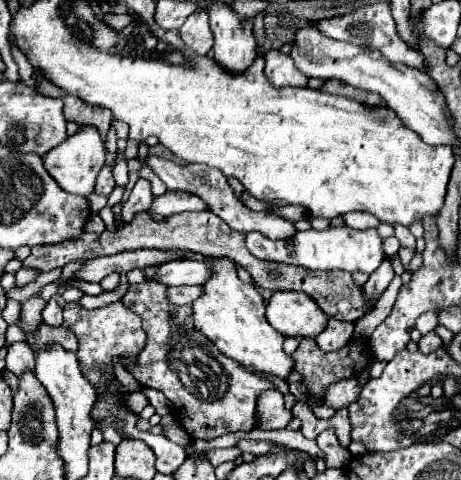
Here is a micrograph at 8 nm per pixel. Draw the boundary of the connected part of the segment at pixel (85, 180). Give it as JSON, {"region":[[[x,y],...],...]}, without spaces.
{"region":[[[80,126],[76,134],[68,136],[62,144],[52,148],[44,156],[44,168],[58,182],[58,186],[70,194],[80,196],[90,196],[94,192],[96,176],[104,164],[106,164],[106,146],[98,130],[94,130],[94,126]]]}

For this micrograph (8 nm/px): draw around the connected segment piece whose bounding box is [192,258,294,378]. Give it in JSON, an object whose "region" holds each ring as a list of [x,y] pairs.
{"region":[[[208,258],[204,262],[210,266],[212,276],[202,284],[202,296],[192,302],[192,320],[196,330],[210,338],[210,342],[214,342],[214,346],[218,346],[224,356],[238,360],[250,372],[258,370],[286,378],[292,372],[294,362],[282,350],[284,336],[274,330],[264,316],[266,306],[262,294],[238,278],[234,260]]]}

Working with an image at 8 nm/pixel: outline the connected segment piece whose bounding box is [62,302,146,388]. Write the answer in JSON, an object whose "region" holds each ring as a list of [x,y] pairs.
{"region":[[[78,302],[66,304],[64,306],[64,324],[62,326],[76,334],[78,346],[80,346],[78,360],[82,364],[84,376],[96,388],[102,386],[102,384],[106,386],[106,380],[100,374],[100,366],[112,364],[112,358],[122,358],[122,356],[136,358],[138,352],[144,348],[144,342],[146,342],[146,332],[142,330],[140,316],[136,316],[132,310],[126,310],[120,302],[108,304],[104,308],[96,308],[96,310],[86,310]]]}

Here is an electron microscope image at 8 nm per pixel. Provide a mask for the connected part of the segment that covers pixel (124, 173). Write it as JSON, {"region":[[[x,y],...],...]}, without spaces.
{"region":[[[120,158],[120,160],[116,162],[112,174],[114,174],[116,184],[122,184],[122,186],[128,184],[128,168],[126,168],[126,160],[124,160],[124,158]]]}

